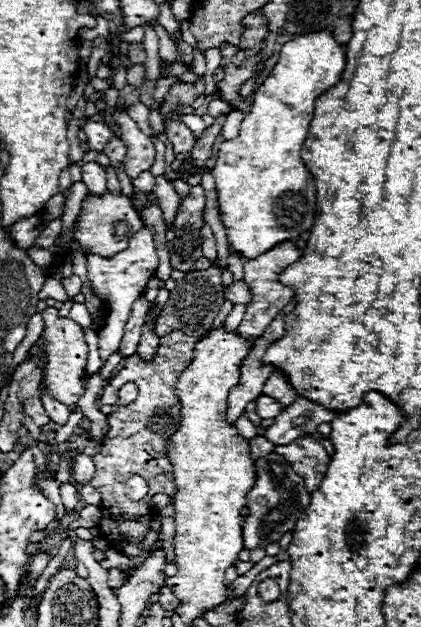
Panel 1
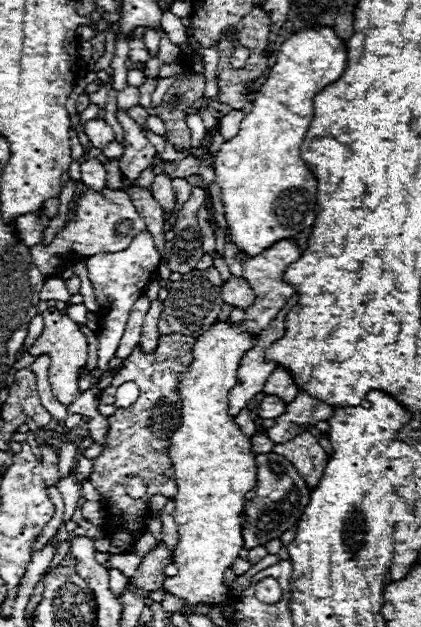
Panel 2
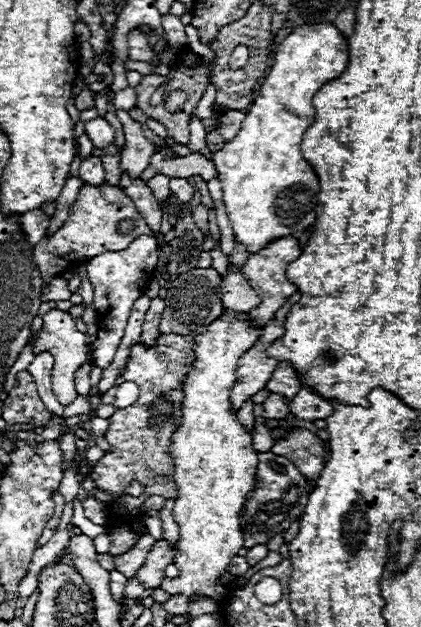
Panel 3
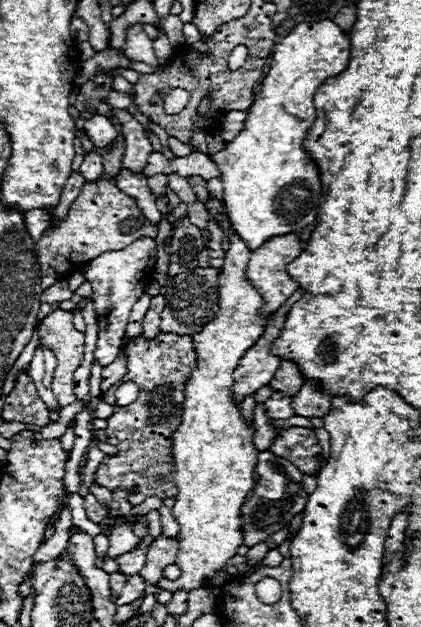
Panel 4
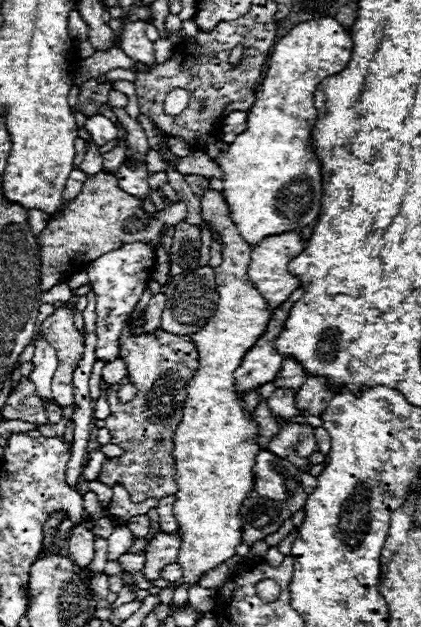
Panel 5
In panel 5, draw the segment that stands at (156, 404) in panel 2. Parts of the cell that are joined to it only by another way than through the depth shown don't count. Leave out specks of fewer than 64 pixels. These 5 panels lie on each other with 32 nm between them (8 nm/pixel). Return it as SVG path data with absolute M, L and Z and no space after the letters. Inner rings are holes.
M144 312L136 322L136 330L126 322L124 332L120 334L120 358L126 364L128 374L116 382L116 394L108 394L108 402L116 418L106 418L106 428L112 434L112 444L122 446L124 454L116 466L102 466L98 480L106 486L122 482L130 492L132 502L144 502L148 498L162 498L176 494L178 486L174 482L176 464L174 464L174 430L182 420L182 408L186 400L186 382L192 380L192 374L198 370L198 352L190 336L170 334L158 328L156 332L144 332ZM122 384L134 384L136 396L130 402L118 400L118 390Z

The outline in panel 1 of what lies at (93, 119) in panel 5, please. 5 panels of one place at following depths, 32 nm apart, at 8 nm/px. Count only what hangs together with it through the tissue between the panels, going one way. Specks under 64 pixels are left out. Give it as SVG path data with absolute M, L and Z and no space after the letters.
M86 122L82 130L86 132L86 138L88 138L86 144L90 150L104 150L104 146L112 138L112 130L104 122Z

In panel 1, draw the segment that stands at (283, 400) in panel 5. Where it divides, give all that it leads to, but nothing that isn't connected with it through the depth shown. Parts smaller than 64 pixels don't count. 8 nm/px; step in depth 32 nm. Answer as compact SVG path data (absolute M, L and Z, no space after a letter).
M260 396L256 400L256 414L260 418L276 418L282 412L284 412L284 408L280 408L280 402L272 400L270 396Z

